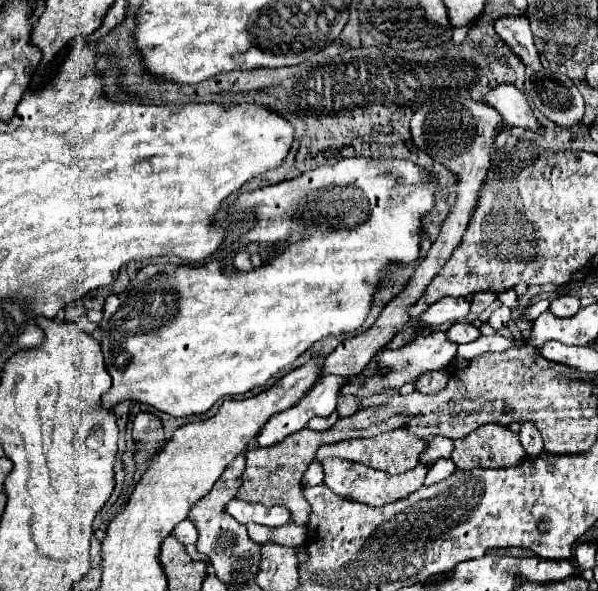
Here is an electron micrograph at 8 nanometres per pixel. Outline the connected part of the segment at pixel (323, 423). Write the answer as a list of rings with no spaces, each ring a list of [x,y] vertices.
[[[336,412],[332,416],[328,416],[328,418],[312,418],[312,422],[308,422],[308,428],[322,432],[322,430],[332,428],[336,424],[336,420],[338,420],[338,414]]]

